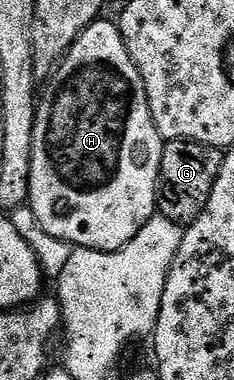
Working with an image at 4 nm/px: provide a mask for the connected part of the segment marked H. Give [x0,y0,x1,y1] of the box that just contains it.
[28,19,166,253]

